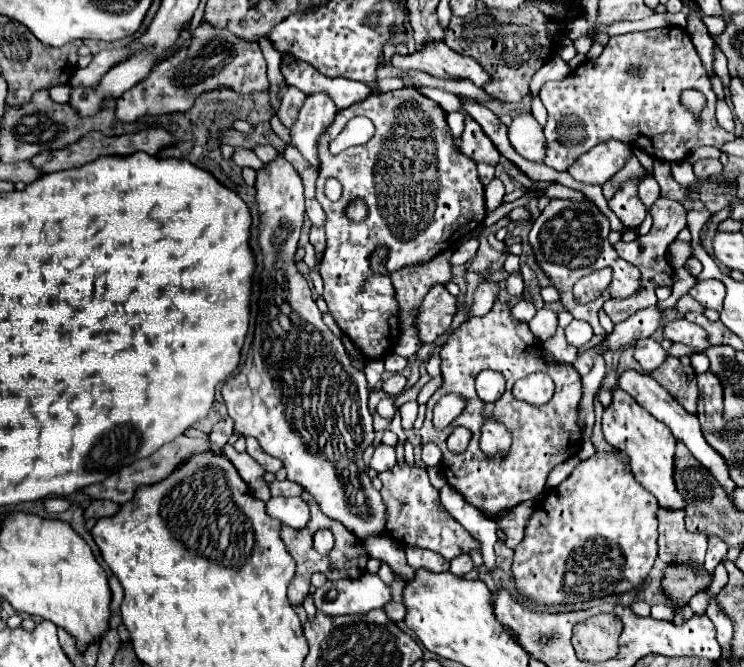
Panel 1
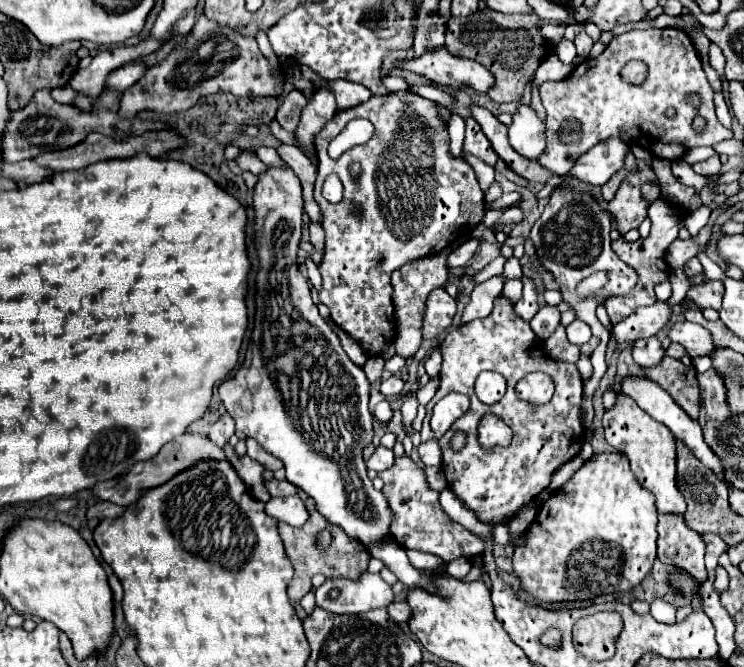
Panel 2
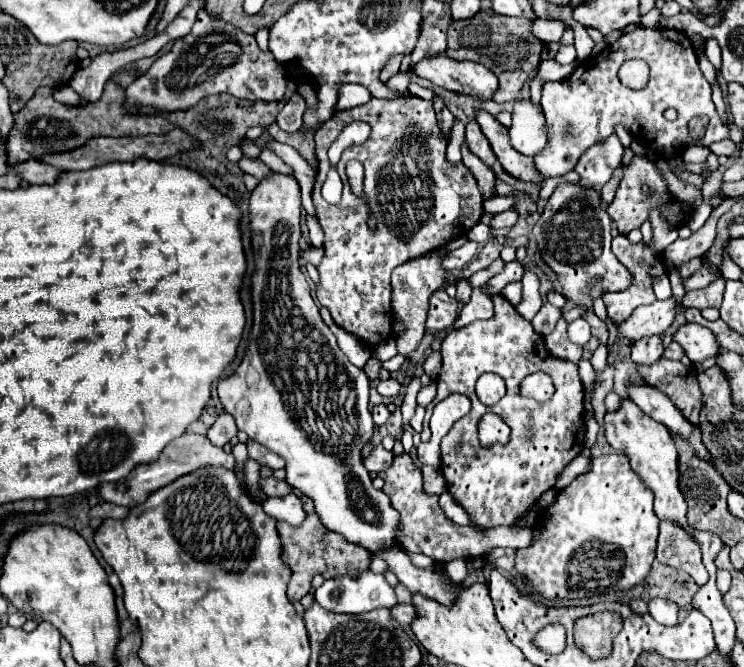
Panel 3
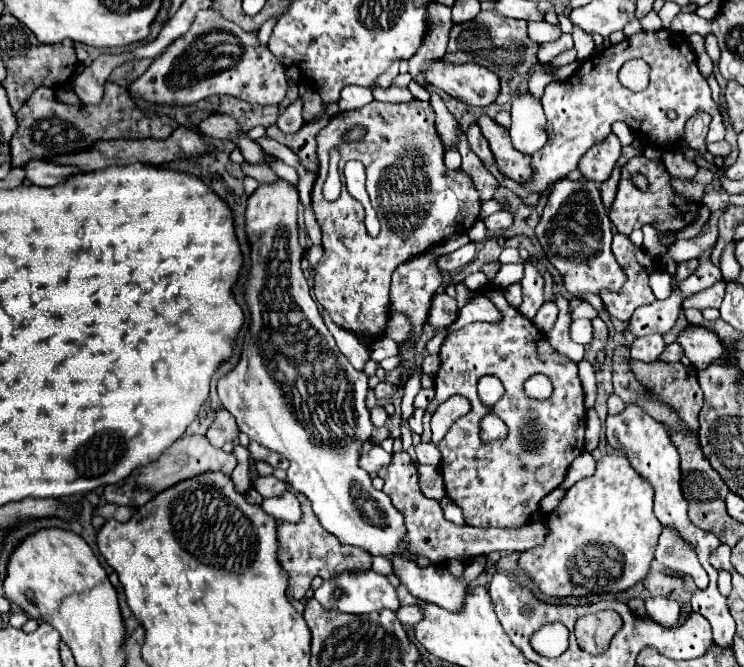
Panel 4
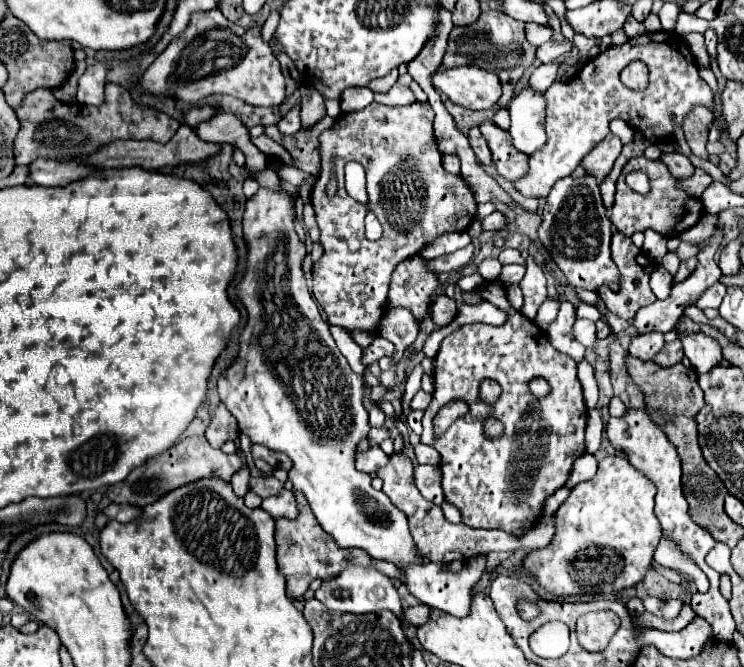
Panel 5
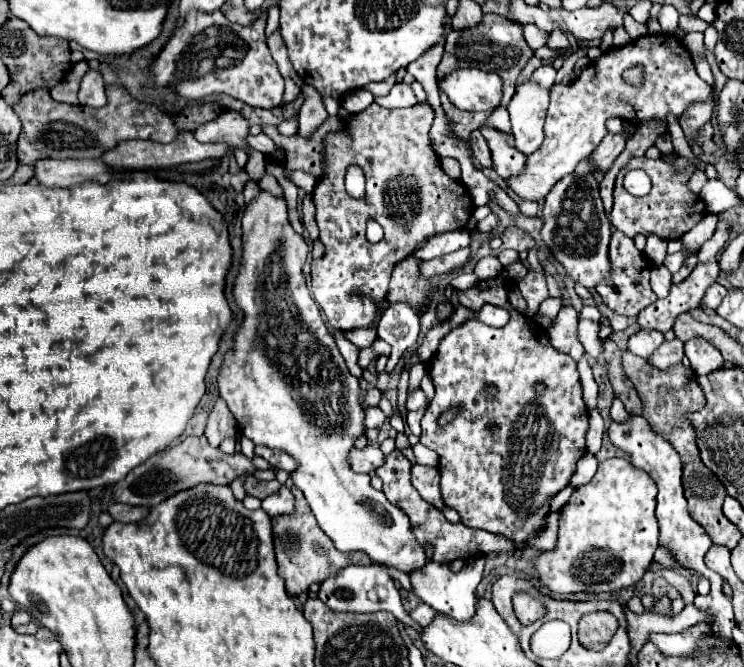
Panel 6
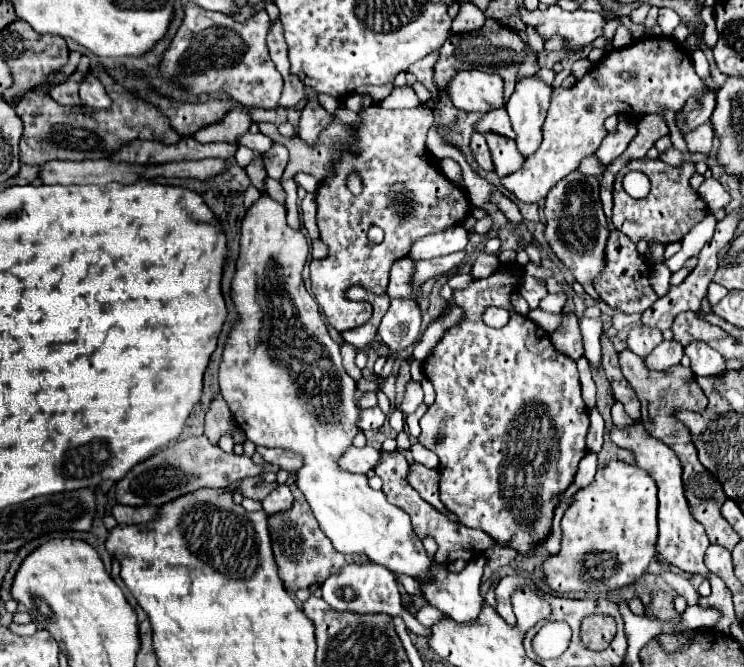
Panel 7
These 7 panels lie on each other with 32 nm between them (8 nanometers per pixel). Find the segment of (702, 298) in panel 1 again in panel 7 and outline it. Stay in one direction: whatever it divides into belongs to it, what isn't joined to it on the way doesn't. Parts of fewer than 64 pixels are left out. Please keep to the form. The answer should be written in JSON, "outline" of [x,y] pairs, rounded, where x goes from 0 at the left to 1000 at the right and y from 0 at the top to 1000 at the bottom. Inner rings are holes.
{"outline":[[[954,426],[952,441],[949,441],[949,450],[952,450],[952,456],[965,456],[976,441],[978,441],[978,435],[976,435],[973,429],[968,429],[968,426]]]}

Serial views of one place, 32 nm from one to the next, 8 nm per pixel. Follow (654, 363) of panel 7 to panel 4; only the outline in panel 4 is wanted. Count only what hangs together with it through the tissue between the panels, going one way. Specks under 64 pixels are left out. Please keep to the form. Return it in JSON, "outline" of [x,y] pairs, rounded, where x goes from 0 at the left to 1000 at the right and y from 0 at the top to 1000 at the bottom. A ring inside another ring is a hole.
{"outline":[[[903,513],[892,522],[887,540],[895,540],[895,543],[911,543],[917,537],[917,519],[911,513]]]}

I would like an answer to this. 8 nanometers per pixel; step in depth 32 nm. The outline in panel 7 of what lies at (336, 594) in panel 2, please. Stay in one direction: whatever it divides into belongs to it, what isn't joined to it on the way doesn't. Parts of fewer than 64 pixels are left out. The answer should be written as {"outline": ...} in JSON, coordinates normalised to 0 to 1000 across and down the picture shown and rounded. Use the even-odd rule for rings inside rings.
{"outline":[[[468,846],[457,852],[457,858],[446,861],[435,876],[433,876],[433,897],[452,912],[454,918],[519,918],[527,924],[538,924],[543,933],[551,933],[554,924],[548,915],[540,909],[540,894],[535,885],[535,873],[530,861],[511,849],[511,846]],[[468,888],[476,888],[476,897],[468,897]]]}

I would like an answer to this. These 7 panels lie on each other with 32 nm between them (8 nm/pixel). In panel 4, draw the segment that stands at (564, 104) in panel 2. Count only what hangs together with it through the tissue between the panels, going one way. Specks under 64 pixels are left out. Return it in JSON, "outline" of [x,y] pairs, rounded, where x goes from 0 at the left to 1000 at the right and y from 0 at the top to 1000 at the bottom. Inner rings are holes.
{"outline":[[[882,45],[882,48],[855,48],[849,54],[841,54],[836,63],[823,66],[817,72],[812,72],[798,90],[785,90],[777,105],[763,117],[763,120],[745,120],[734,129],[731,144],[728,144],[728,159],[731,159],[731,171],[734,171],[734,198],[737,198],[737,213],[734,219],[720,228],[715,234],[715,255],[718,264],[712,273],[704,273],[710,288],[731,288],[737,282],[739,273],[758,267],[763,258],[769,258],[777,246],[777,240],[788,231],[790,222],[796,222],[801,213],[809,213],[817,201],[823,201],[823,186],[828,180],[839,180],[839,186],[849,195],[849,201],[863,213],[863,216],[876,216],[882,222],[903,222],[911,219],[914,210],[919,210],[919,186],[925,177],[930,177],[935,168],[952,168],[957,174],[954,183],[954,195],[949,204],[949,216],[954,213],[965,213],[976,204],[976,192],[973,186],[965,186],[965,162],[960,156],[960,150],[954,147],[954,129],[949,123],[949,117],[944,114],[944,108],[938,105],[935,96],[935,81],[927,69],[927,63],[922,60],[922,54],[901,48],[901,45]],[[849,87],[863,87],[866,93],[871,93],[874,99],[874,126],[866,138],[849,138],[841,129],[833,126],[831,120],[831,105],[841,90]],[[898,165],[909,168],[909,177],[901,180],[895,174]]]}

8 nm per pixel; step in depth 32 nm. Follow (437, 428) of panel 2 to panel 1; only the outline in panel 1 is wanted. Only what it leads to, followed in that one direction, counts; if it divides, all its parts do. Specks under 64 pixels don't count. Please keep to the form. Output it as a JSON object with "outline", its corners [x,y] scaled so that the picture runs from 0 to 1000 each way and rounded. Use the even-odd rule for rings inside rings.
{"outline":[[[613,591],[597,594],[583,612],[583,633],[589,642],[597,642],[599,633],[608,633],[624,612],[624,597]]]}

